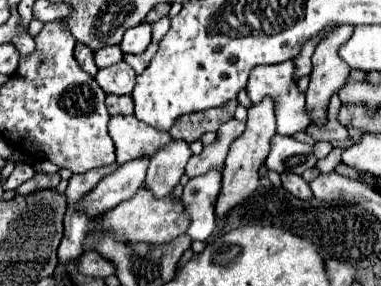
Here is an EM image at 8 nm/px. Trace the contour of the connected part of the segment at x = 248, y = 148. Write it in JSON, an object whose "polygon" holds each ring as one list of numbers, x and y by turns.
{"polygon":[[265,98,259,104,253,104,249,108,247,116,247,128,245,132,233,142,229,156,225,160,225,170,223,170,223,182,221,182,221,192,217,196,215,210,219,216,225,216,227,210,231,210,235,204,239,204,243,198,247,198,251,192,257,190,259,186,259,168,265,162,269,154,269,142,275,136,275,100]]}

